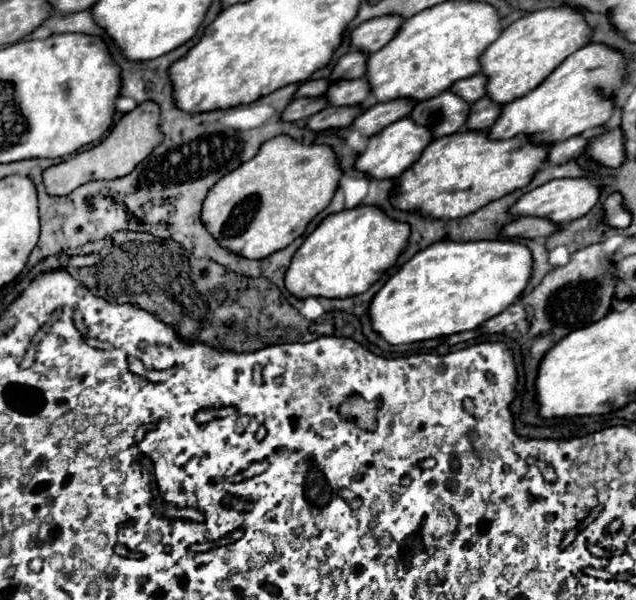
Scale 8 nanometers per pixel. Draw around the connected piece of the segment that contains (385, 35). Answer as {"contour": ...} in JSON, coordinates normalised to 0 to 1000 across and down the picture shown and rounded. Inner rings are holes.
{"contour":[[[597,27],[597,30],[585,30],[572,40],[566,40],[563,47],[557,47],[557,53],[550,57],[553,63],[553,77],[560,83],[569,83],[575,90],[594,87],[597,80],[604,80],[629,50],[635,30],[632,27]]]}

